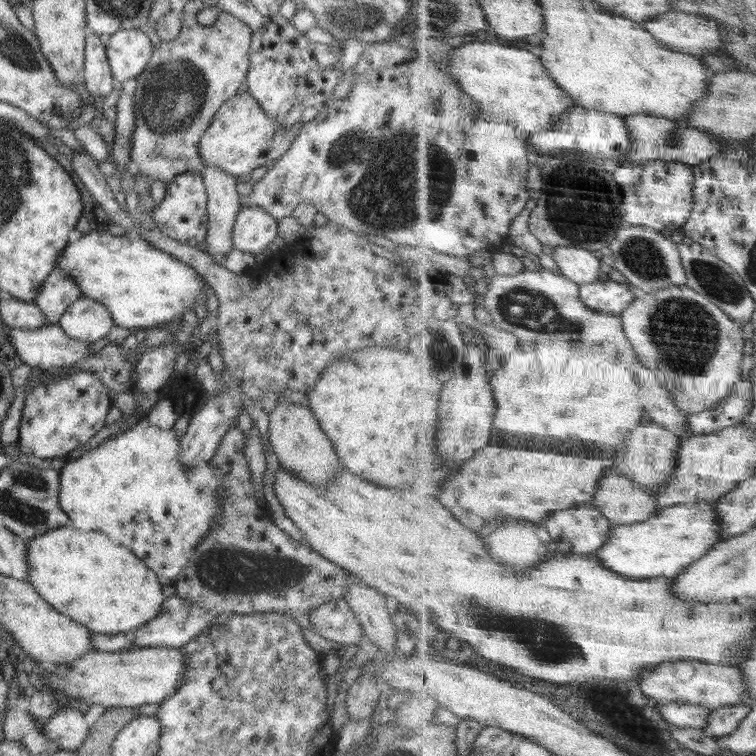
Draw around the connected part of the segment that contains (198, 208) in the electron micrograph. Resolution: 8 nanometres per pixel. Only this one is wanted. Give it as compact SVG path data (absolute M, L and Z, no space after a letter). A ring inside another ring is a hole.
M200 172L180 173L166 185L165 197L153 208L153 220L170 238L197 247L205 241L207 233L207 194Z

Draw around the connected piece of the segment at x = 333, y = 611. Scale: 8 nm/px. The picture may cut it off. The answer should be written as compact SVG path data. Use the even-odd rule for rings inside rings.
M344 598L329 600L308 615L311 629L332 642L353 650L364 641L362 627Z

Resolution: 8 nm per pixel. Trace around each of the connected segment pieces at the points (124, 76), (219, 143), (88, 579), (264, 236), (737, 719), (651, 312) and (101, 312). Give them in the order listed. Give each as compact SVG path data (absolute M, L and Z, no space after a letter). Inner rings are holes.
M122 29L105 37L106 56L117 86L136 78L151 59L154 47L144 29Z
M248 92L224 101L212 117L207 131L199 140L199 155L205 166L213 164L232 176L244 176L267 162L280 158L298 136L304 122L297 122L291 128L279 123L279 118L269 118L263 108Z
M73 525L43 532L26 541L27 561L30 565L27 581L54 610L74 622L102 634L130 633L159 615L164 602L162 584L157 575L129 548L116 545L102 532L84 532Z
M242 206L233 226L233 248L256 258L264 256L270 250L271 242L278 236L277 222L264 209Z
M752 704L728 705L713 710L706 728L707 735L717 738L734 734L752 711Z
M688 285L672 288L653 294L641 293L640 297L622 313L628 339L638 353L639 360L652 370L667 389L674 395L678 408L691 414L714 410L731 394L735 384L742 381L742 362L746 358L744 325L730 317L715 302L698 293Z
M81 297L66 309L58 325L68 337L94 343L106 337L115 323L104 305Z

